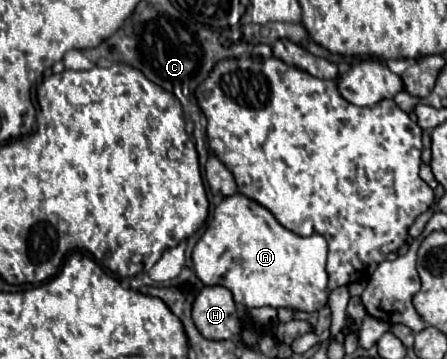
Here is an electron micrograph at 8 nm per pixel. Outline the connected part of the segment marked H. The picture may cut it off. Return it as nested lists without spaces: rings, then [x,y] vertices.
[[[203,287],[193,303],[193,321],[197,331],[211,341],[223,341],[239,335],[241,315],[225,287]]]

